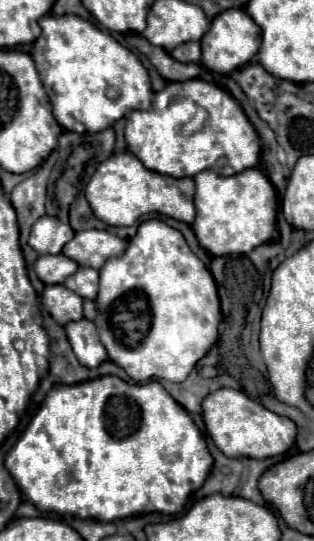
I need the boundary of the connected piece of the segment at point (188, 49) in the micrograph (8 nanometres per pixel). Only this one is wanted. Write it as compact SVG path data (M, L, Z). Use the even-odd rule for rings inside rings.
M186 42L170 52L178 62L200 62L200 42Z

